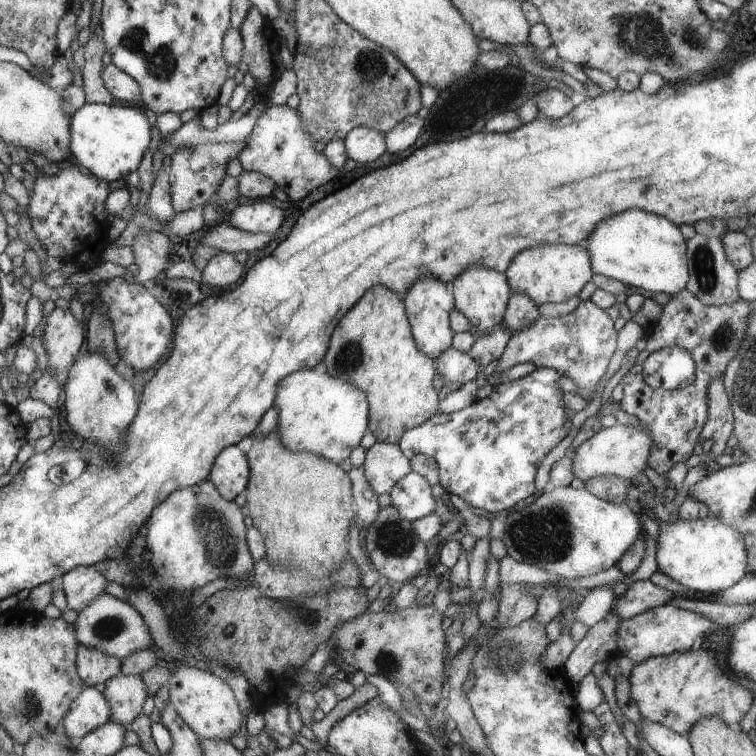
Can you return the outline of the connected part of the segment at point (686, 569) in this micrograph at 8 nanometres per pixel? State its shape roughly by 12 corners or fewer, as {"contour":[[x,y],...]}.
{"contour":[[714,515],[660,525],[658,571],[698,593],[749,572],[744,536]]}

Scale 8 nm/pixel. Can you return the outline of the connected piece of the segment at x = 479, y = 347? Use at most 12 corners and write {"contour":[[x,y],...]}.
{"contour":[[502,322],[467,354],[485,368],[502,357],[511,332]]}

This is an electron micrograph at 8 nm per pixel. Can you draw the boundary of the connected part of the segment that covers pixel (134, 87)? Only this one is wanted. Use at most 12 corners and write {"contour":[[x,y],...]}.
{"contour":[[105,66],[102,79],[118,102],[142,103],[143,90],[128,73]]}

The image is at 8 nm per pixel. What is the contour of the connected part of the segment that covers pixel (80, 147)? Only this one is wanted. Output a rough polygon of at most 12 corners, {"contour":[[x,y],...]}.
{"contour":[[140,110],[71,112],[72,162],[106,183],[138,171],[152,142]]}

